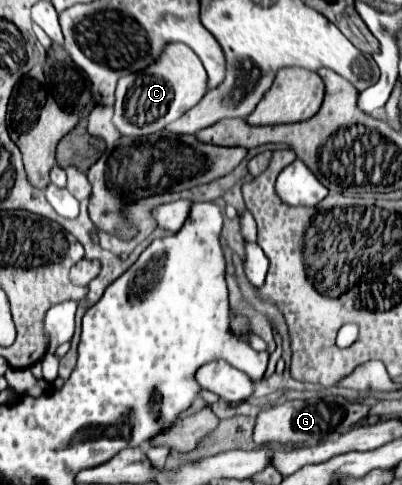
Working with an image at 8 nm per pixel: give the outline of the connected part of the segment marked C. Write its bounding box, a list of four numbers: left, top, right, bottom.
[114,44,206,136]

